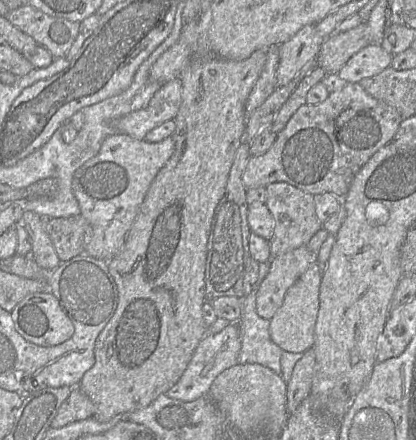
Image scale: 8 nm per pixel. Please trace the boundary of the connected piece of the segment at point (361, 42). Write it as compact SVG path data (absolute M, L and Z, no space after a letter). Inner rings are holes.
M366 22L348 31L335 32L321 45L316 64L327 74L337 74L355 53L369 44Z

